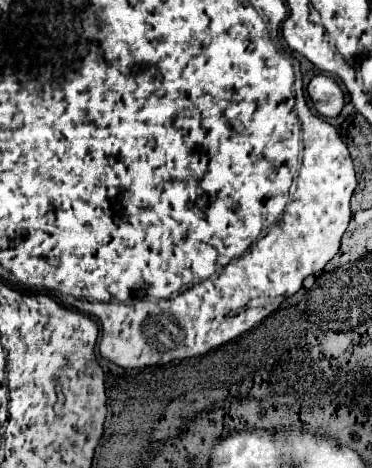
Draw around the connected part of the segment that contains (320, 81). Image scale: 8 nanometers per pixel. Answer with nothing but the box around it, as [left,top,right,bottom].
[307,74,345,118]

